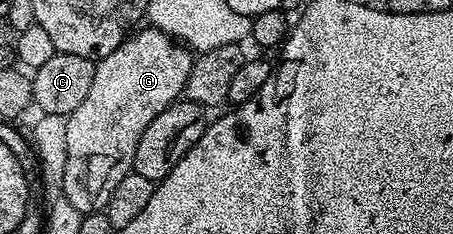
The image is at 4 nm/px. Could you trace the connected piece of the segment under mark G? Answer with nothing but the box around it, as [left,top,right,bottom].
[64,27,196,215]

